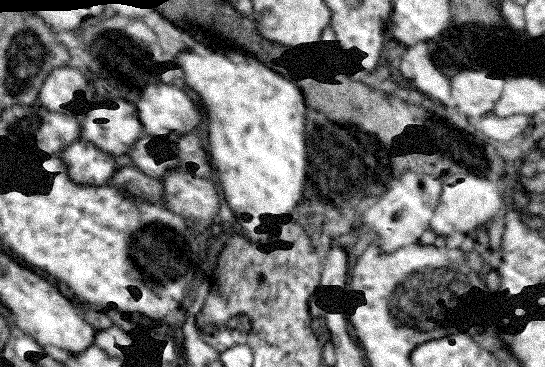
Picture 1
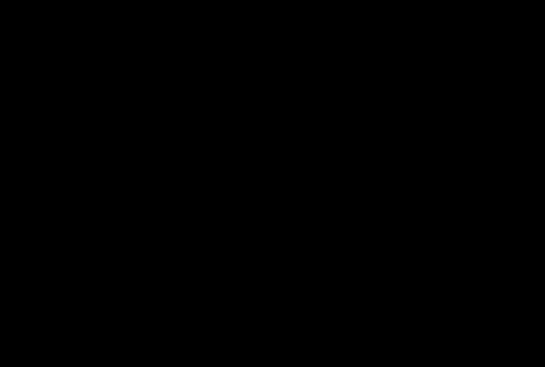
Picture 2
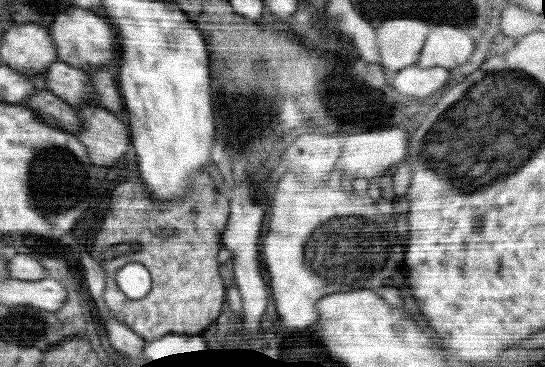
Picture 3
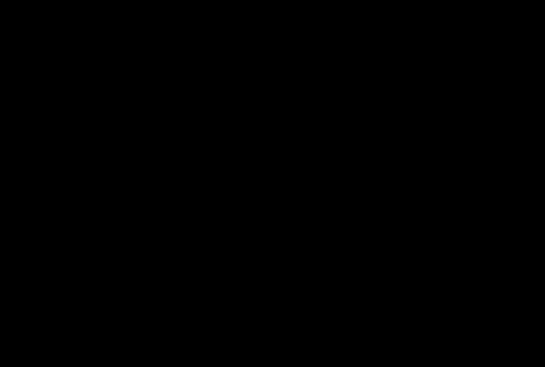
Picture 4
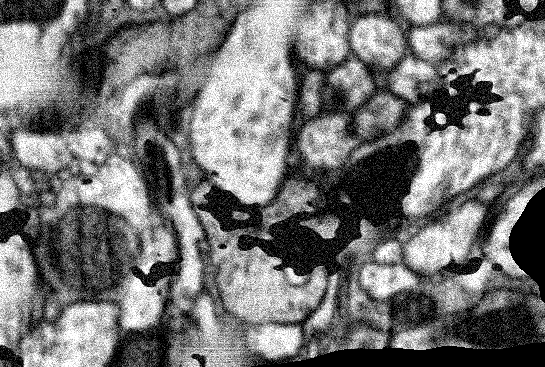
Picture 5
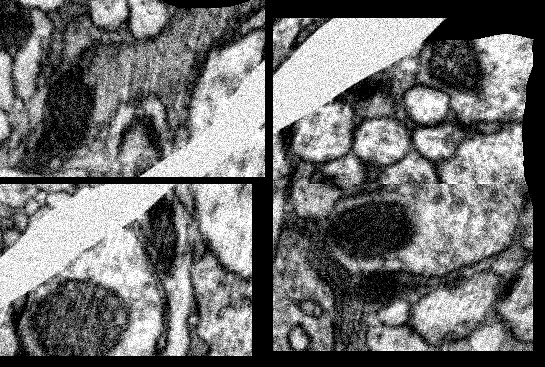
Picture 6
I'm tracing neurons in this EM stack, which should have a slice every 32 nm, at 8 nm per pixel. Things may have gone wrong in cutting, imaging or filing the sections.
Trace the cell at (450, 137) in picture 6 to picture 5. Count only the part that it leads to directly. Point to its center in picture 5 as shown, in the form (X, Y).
(432, 44)

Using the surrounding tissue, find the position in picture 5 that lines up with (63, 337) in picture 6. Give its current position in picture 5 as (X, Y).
(79, 265)

